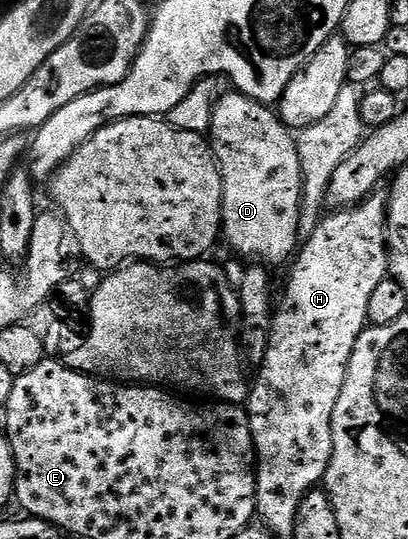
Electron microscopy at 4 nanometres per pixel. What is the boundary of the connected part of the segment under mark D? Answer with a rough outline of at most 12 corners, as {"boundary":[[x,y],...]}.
{"boundary":[[230,89],[208,142],[221,234],[275,269],[300,243],[302,170],[277,110]]}

